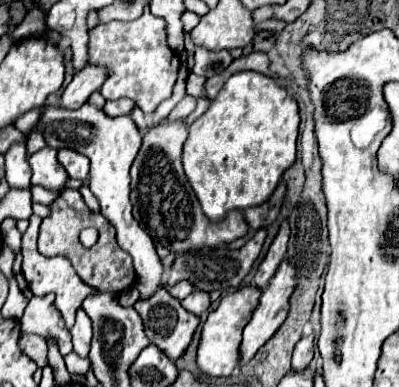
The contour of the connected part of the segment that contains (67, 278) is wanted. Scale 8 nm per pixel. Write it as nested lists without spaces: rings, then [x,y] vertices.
[[[31,216],[29,218],[29,228],[27,228],[27,232],[22,235],[21,239],[21,251],[22,251],[22,274],[27,280],[27,284],[29,284],[29,288],[31,288],[31,292],[35,294],[35,296],[45,296],[45,294],[49,294],[49,292],[53,292],[55,296],[57,296],[57,300],[55,300],[55,304],[57,304],[57,308],[59,308],[59,312],[61,312],[61,316],[63,316],[63,320],[65,320],[65,328],[67,330],[71,330],[73,328],[73,324],[75,324],[75,312],[77,312],[77,308],[81,306],[81,302],[89,296],[89,294],[93,294],[93,292],[97,292],[93,286],[89,286],[89,284],[85,284],[77,274],[75,274],[75,268],[71,266],[71,262],[65,258],[65,256],[53,256],[53,258],[47,258],[47,256],[41,256],[39,254],[39,250],[37,250],[37,236],[39,236],[39,226],[41,226],[42,219],[39,216]]]

